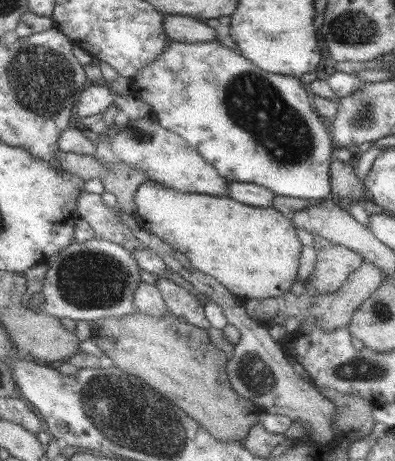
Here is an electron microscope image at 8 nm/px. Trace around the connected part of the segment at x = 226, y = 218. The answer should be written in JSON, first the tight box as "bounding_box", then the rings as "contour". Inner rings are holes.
{"bounding_box":[136,179,303,297],"contour":[[[154,179],[140,187],[136,202],[146,228],[237,296],[278,297],[290,292],[297,279],[303,245],[292,221],[274,207],[251,207],[226,196],[182,193]]]}

